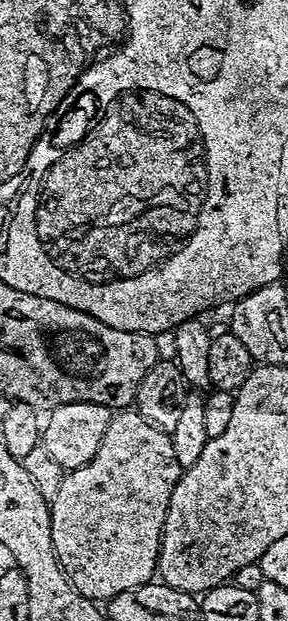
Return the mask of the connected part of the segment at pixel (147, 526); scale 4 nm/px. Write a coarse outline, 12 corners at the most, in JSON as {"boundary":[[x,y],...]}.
{"boundary":[[113,412],[50,500],[56,558],[107,603],[157,576],[172,438]]}

